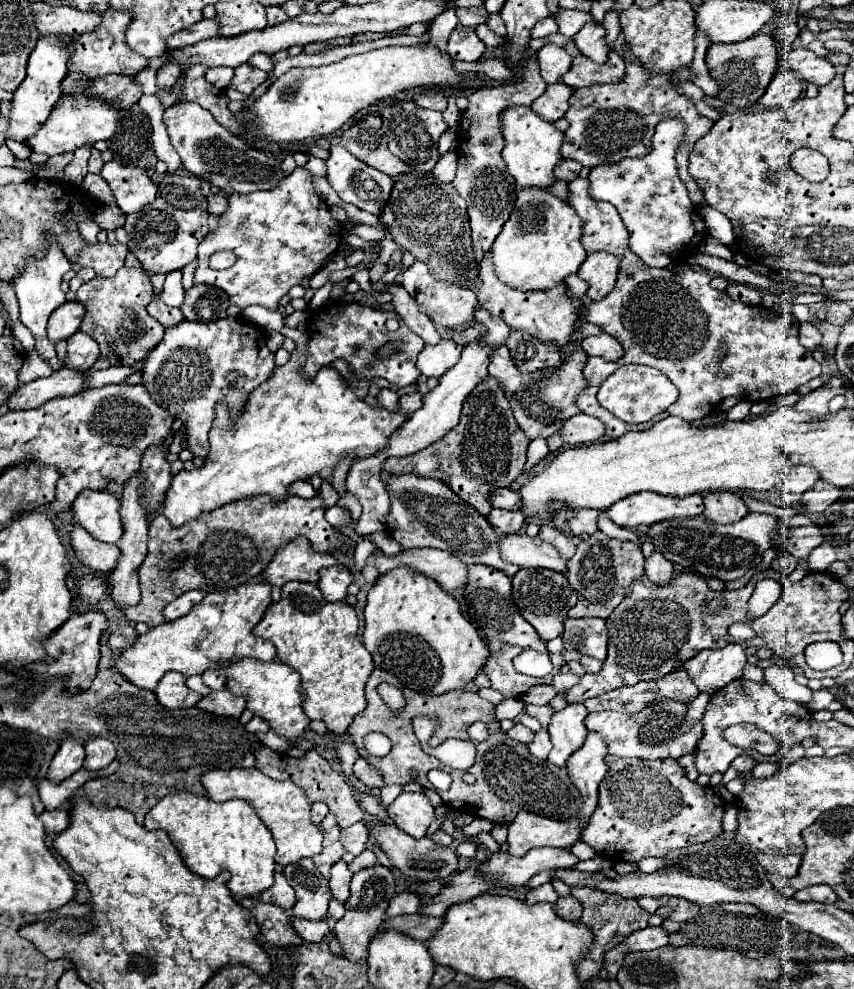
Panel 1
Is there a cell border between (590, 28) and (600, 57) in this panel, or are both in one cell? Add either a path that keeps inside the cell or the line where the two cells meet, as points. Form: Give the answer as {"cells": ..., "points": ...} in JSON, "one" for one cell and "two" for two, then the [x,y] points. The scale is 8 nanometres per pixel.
{"cells":"one","points":[[596,47]]}

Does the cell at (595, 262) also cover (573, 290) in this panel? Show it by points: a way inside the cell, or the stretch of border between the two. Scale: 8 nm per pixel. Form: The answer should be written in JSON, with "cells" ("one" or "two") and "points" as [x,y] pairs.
{"cells":"two","points":[[577,274],[578,277],[581,277],[589,285],[585,295]]}

